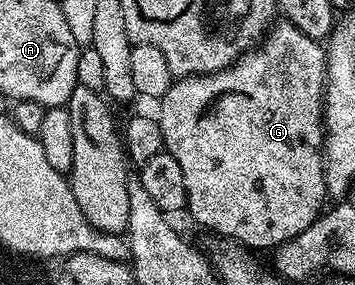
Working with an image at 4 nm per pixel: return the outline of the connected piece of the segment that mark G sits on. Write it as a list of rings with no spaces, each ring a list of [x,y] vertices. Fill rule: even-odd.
[[[280,18],[264,34],[263,40],[255,49],[245,52],[240,59],[235,60],[229,68],[223,68],[217,72],[211,72],[205,76],[181,76],[173,79],[170,90],[160,97],[158,101],[158,119],[162,138],[164,139],[164,151],[169,152],[178,161],[178,167],[182,170],[182,178],[186,180],[188,191],[187,211],[192,211],[192,216],[204,228],[217,232],[217,237],[227,238],[237,244],[244,245],[249,250],[256,248],[268,248],[275,250],[286,241],[302,234],[325,211],[324,200],[329,199],[326,190],[326,178],[324,177],[324,82],[328,78],[328,57],[323,43],[314,38],[306,38],[298,26],[294,26],[288,20]]]

